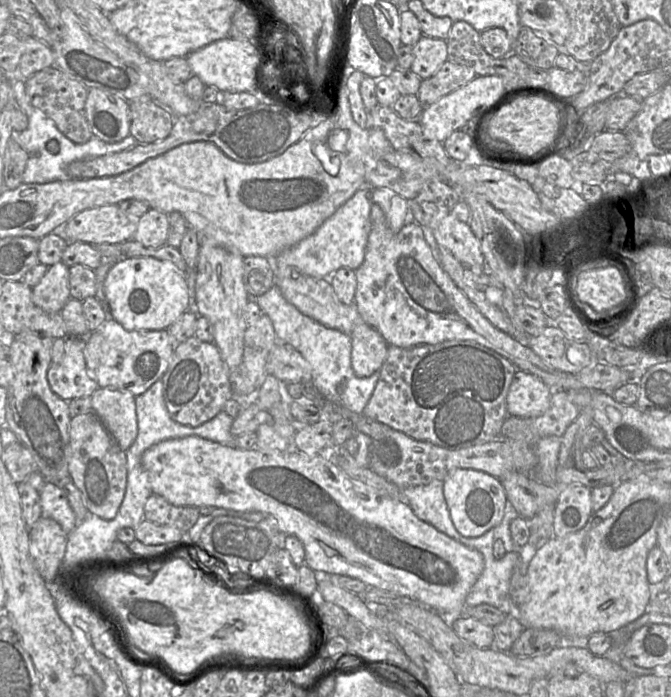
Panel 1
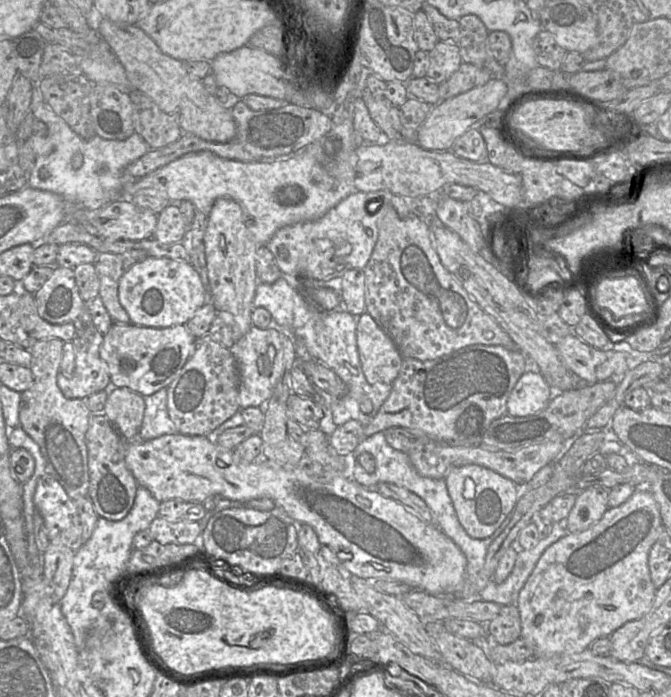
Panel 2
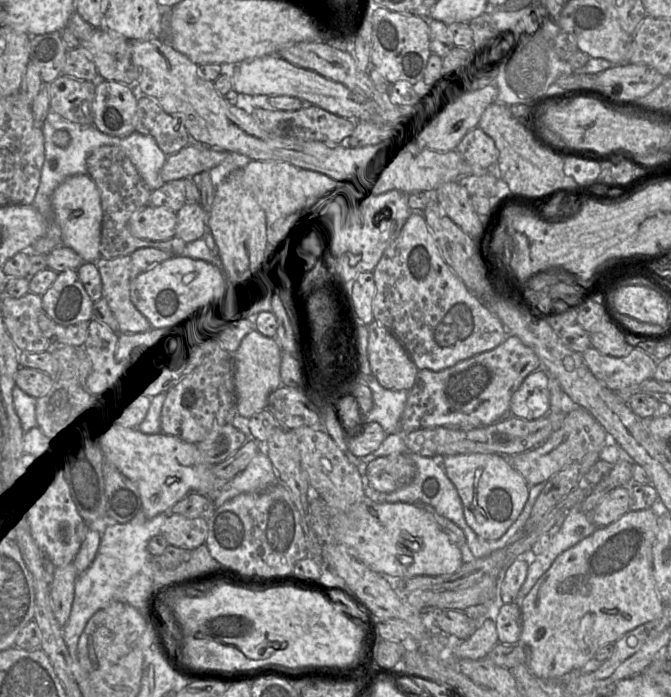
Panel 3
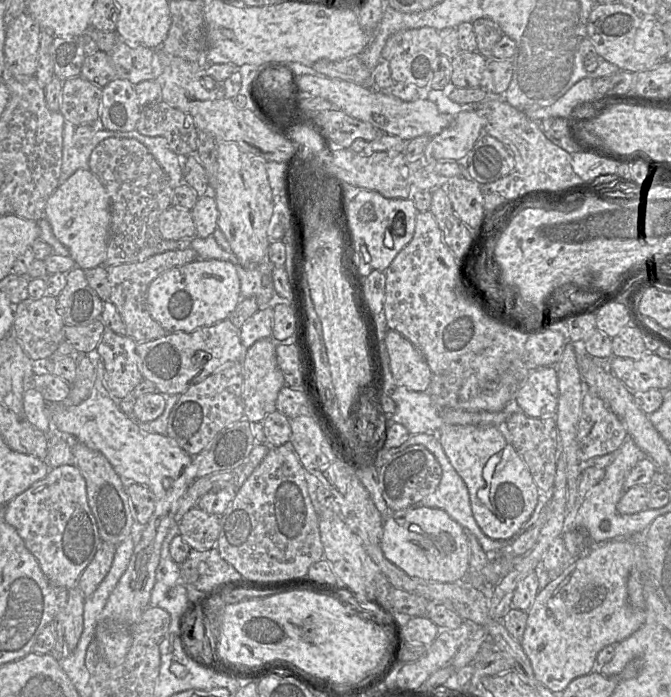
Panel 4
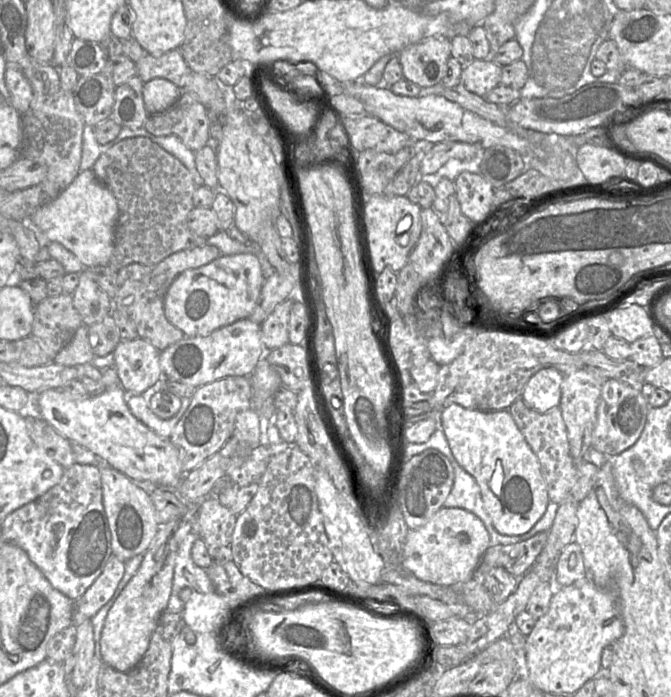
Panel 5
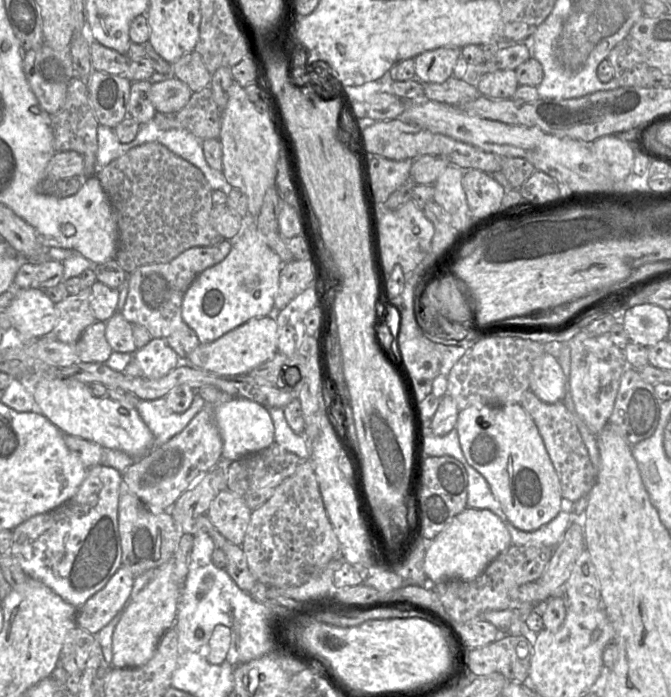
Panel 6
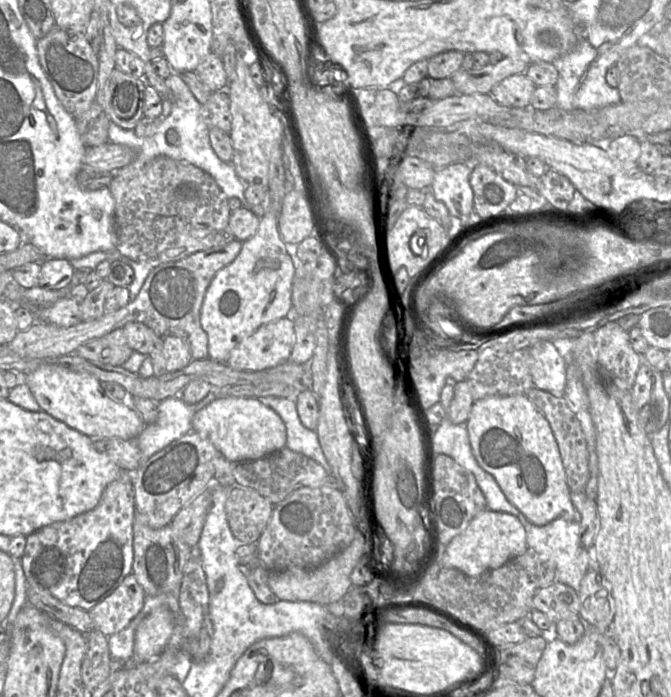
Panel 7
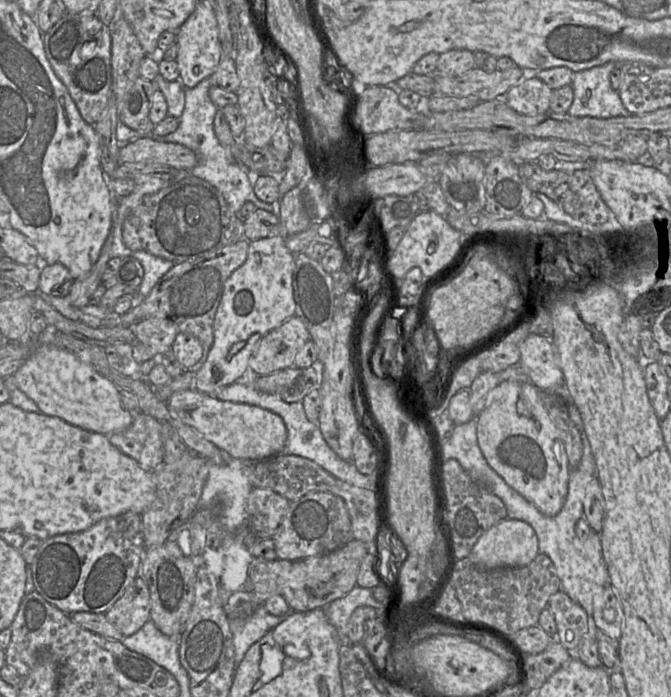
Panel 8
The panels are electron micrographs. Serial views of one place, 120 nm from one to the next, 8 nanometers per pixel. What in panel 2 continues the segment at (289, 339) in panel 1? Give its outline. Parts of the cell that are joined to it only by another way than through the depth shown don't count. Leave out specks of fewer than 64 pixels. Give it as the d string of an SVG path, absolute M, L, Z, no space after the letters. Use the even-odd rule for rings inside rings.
M281 276L272 284L258 283L252 302L253 308L262 307L269 311L273 320L274 326L280 328L283 332L287 332L295 341L295 337L299 339L306 347L312 360L316 360L324 366L331 369L338 375L346 385L346 389L341 396L332 396L326 391L316 389L316 392L322 396L321 408L324 413L324 408L329 408L332 414L333 423L337 426L345 424L350 420L360 421L364 426L372 421L379 408L388 398L391 393L392 385L384 383L369 384L363 374L361 362L357 349L356 327L357 317L350 314L344 309L335 309L332 311L324 311L308 304L302 294L299 285L294 285L291 279ZM363 399L370 399L373 404L373 410L369 414L365 414L360 409L360 404Z

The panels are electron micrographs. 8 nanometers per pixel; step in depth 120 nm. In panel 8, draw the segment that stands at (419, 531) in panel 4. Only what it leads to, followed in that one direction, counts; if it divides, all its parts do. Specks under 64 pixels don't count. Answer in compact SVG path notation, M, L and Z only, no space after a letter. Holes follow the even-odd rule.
M506 518L487 530L476 542L469 558L485 569L520 568L529 565L539 554L538 537L526 522Z

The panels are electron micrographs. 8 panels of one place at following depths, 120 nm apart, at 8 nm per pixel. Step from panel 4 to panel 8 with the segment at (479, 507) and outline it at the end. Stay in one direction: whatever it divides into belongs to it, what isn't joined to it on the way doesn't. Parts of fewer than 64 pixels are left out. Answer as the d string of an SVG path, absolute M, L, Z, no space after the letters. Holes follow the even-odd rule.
M501 381L492 389L487 396L486 405L477 417L477 440L479 447L489 464L489 466L515 491L530 501L543 515L552 517L560 512L562 509L567 493L568 493L568 481L570 466L565 449L564 442L560 436L559 430L550 418L547 410L542 404L542 400L539 396L539 390L530 382L518 382L518 381Z

